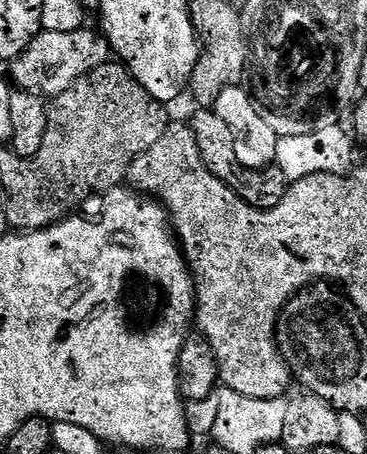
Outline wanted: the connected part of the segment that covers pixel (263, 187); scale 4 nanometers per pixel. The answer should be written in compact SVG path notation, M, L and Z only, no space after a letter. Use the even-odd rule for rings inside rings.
M199 110L195 120L190 121L190 126L195 131L195 137L199 140L199 149L203 155L205 166L213 175L221 178L221 182L225 182L230 188L235 189L248 204L255 208L276 208L281 203L289 187L286 174L278 166L268 168L262 174L241 166L241 162L237 162L235 135L229 126L229 122L225 122L223 117L215 115L214 111Z

